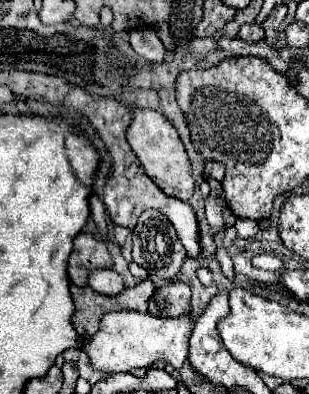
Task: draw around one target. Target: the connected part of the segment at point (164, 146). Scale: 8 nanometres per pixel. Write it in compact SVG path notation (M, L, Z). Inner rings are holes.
M132 106L132 118L130 126L126 128L126 140L134 154L138 156L140 164L144 166L146 174L154 180L154 184L166 192L168 196L174 196L178 200L188 200L194 194L194 180L192 180L192 168L184 150L184 144L176 132L176 128L164 118L164 114L152 110L152 108L138 108Z

